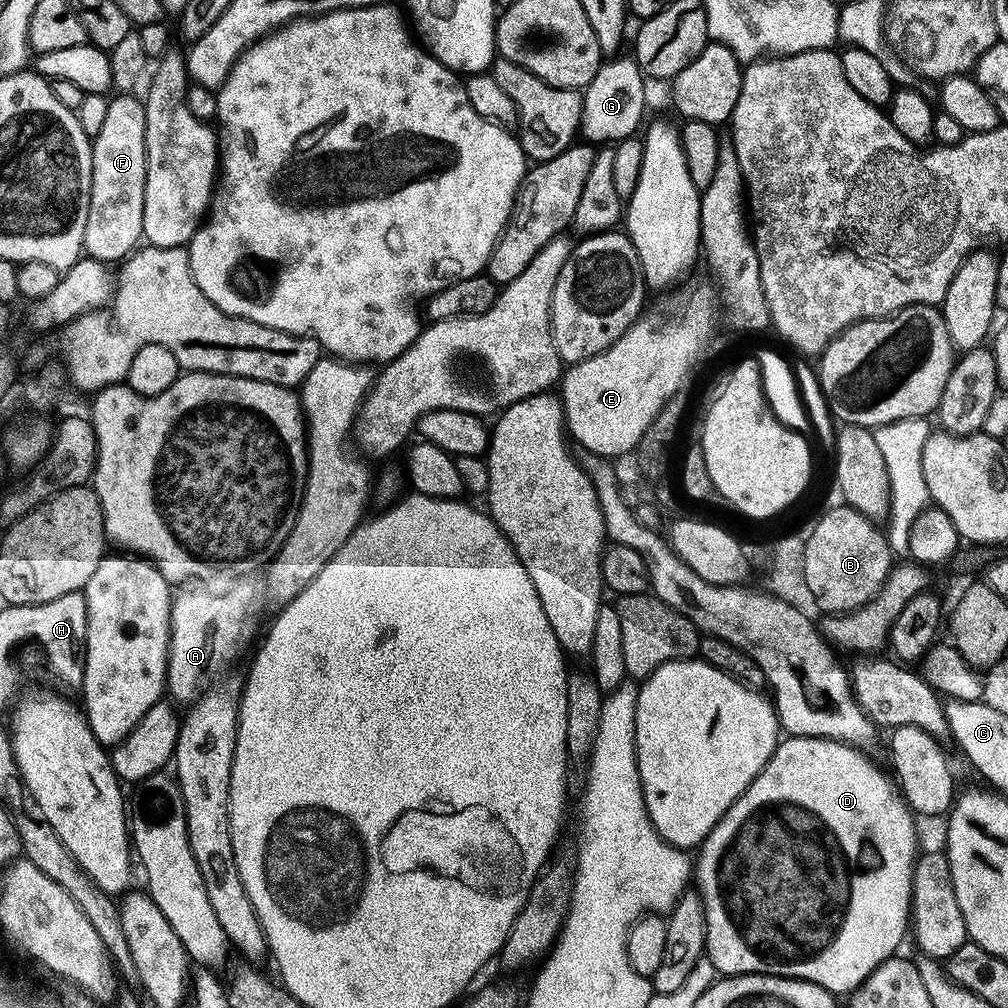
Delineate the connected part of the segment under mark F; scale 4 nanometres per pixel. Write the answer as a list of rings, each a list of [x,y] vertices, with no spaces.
[[[136,94],[113,95],[108,101],[102,130],[92,140],[90,210],[86,214],[84,235],[84,252],[91,259],[120,262],[141,243],[146,180],[146,110],[143,99]]]

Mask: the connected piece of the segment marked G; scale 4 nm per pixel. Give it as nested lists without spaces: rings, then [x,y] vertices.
[[[617,55],[601,63],[598,74],[583,89],[584,105],[580,119],[579,135],[593,146],[606,146],[637,135],[636,127],[645,123],[646,109],[643,102],[643,80],[645,75],[640,71],[631,55]]]

